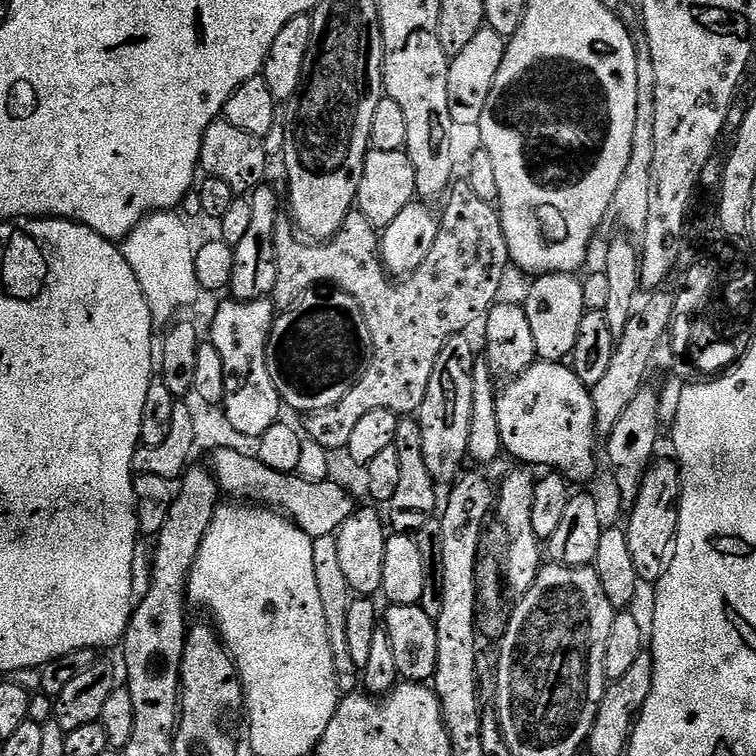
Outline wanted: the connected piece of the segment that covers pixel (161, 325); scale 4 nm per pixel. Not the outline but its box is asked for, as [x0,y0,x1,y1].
[122,210,202,330]

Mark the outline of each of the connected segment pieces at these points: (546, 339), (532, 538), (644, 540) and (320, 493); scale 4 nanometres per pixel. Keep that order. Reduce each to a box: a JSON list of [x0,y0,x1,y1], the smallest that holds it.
[[523,273,587,363],[498,466,542,594],[626,459,680,585],[210,448,358,538]]

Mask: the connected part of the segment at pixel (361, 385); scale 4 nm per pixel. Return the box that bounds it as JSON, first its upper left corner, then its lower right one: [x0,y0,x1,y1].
[271,178,510,453]

